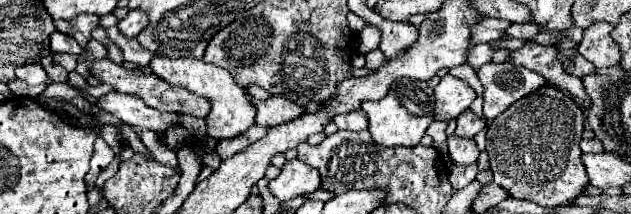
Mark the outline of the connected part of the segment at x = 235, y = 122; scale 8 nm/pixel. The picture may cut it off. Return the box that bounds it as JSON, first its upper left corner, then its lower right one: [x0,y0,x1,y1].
[150,56,256,140]

